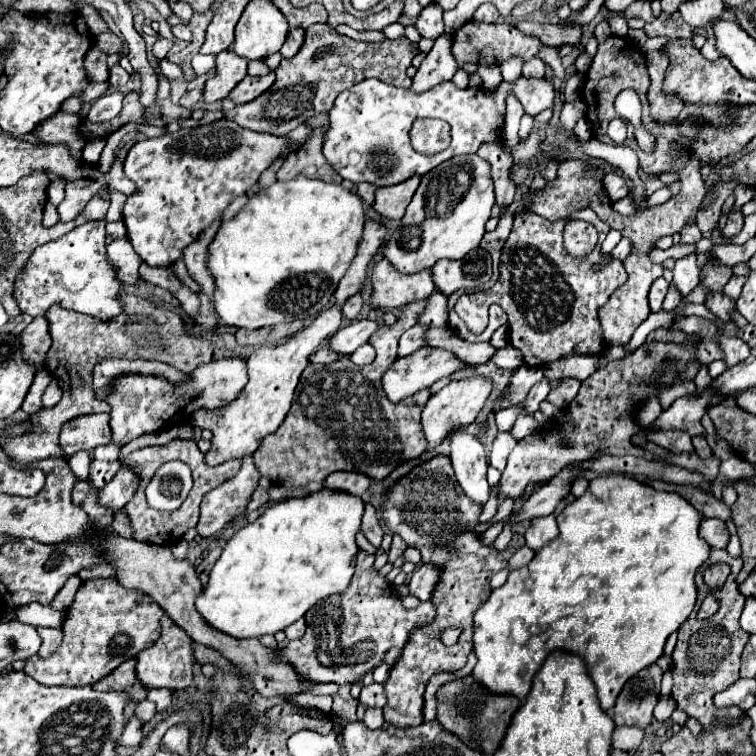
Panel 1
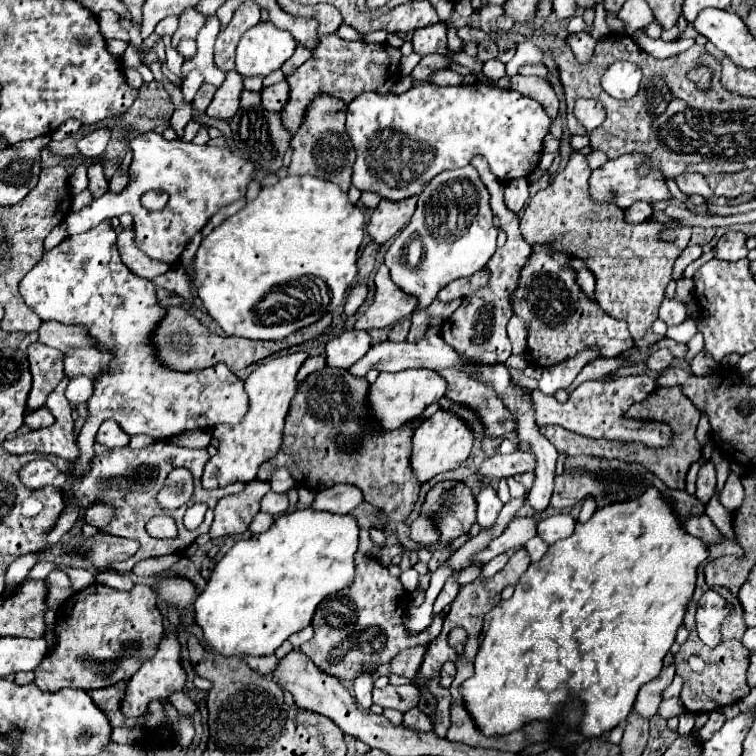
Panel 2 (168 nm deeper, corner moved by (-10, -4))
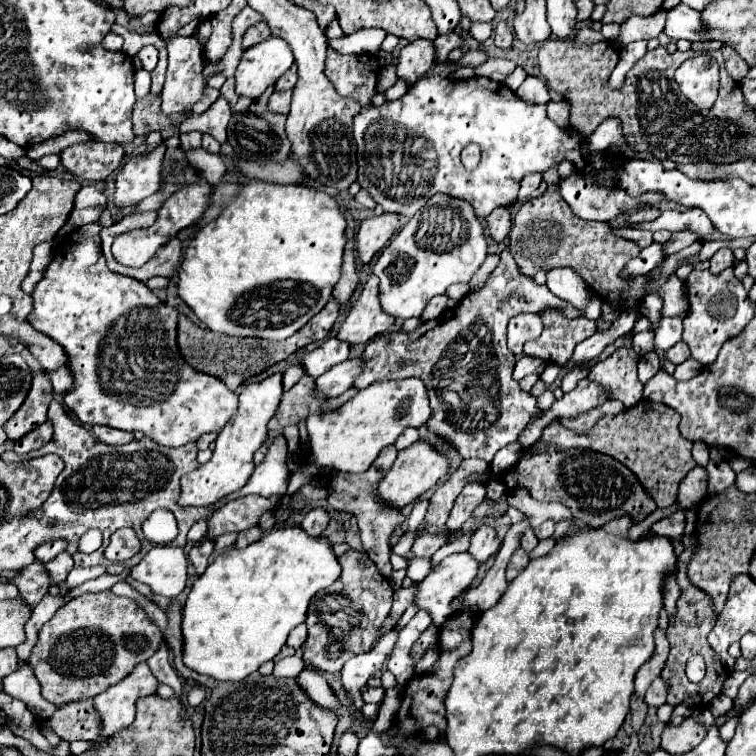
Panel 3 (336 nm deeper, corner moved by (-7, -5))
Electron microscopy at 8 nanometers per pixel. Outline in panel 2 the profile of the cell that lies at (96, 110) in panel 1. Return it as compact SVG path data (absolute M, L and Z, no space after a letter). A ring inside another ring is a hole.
M98 127L98 129L94 129L92 133L86 135L86 139L78 141L80 155L82 157L90 157L90 159L98 157L106 149L106 145L110 141L110 135L112 135L110 127Z

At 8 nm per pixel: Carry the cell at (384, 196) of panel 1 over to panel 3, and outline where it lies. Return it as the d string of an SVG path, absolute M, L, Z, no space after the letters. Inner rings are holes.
M381 214L361 222L357 230L357 254L363 264L369 264L371 258L389 242L389 238L401 228L397 214Z

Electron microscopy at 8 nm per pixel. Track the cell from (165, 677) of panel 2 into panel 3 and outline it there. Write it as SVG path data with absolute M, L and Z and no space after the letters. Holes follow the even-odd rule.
M141 662L135 670L125 676L119 684L109 686L109 690L97 694L93 704L101 718L101 736L109 738L115 732L129 728L135 720L135 702L141 696L155 694L157 678L151 674L149 666Z

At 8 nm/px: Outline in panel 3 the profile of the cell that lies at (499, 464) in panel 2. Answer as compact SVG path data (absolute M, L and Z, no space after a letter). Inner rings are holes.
M429 499L419 501L415 504L410 516L408 517L408 523L412 523L412 528L409 528L407 533L413 532L416 527L423 521L428 506Z

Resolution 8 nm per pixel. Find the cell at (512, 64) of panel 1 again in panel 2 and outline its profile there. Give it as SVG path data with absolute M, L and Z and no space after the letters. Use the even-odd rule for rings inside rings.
M532 41L520 43L516 49L516 55L506 63L506 75L516 75L518 69L526 63L542 63L544 59L544 51L540 51Z

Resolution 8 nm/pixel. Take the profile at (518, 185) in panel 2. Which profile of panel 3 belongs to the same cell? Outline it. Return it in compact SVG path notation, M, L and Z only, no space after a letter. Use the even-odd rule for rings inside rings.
M501 206L499 210L493 210L493 214L487 216L487 228L495 242L503 242L503 238L511 230L511 206Z

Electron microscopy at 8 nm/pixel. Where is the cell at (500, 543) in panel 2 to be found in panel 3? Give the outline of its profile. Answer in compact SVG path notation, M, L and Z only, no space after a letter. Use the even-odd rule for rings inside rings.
M469 552L447 556L417 586L413 604L419 610L425 610L431 616L433 624L443 626L453 614L453 598L457 598L465 588L469 588L477 570L479 564L469 556Z

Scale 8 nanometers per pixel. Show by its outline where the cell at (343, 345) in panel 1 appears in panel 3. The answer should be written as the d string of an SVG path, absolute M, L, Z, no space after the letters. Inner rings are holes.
M329 338L319 348L305 354L301 360L301 366L303 366L305 374L309 374L311 378L317 378L323 372L327 372L331 366L335 366L347 358L349 358L349 344L345 344L337 338Z

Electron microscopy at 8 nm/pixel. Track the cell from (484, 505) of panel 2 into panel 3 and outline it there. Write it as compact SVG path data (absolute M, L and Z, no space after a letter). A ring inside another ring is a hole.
M481 524L479 530L471 536L471 546L469 546L469 554L473 554L473 558L479 564L485 564L493 554L497 554L501 546L501 540L497 536L497 532L493 530L491 524Z

